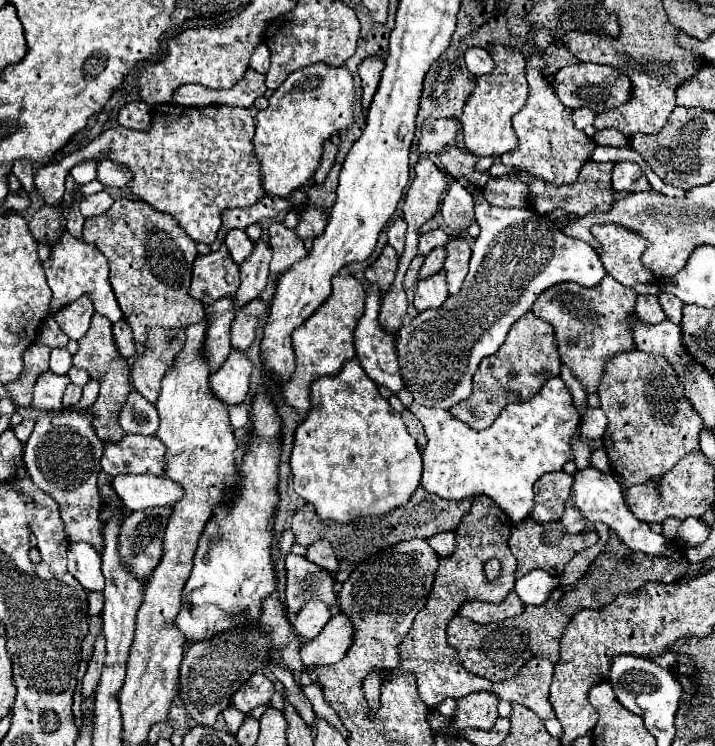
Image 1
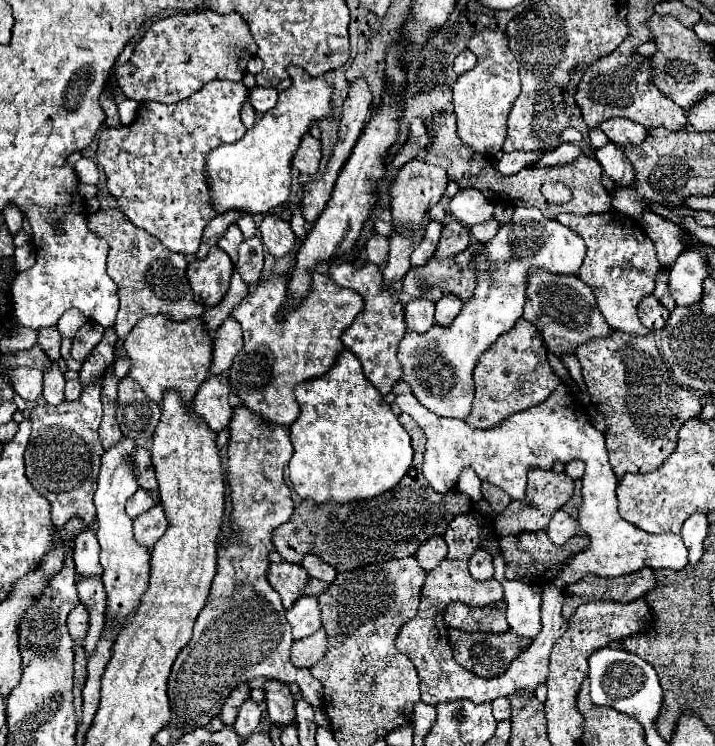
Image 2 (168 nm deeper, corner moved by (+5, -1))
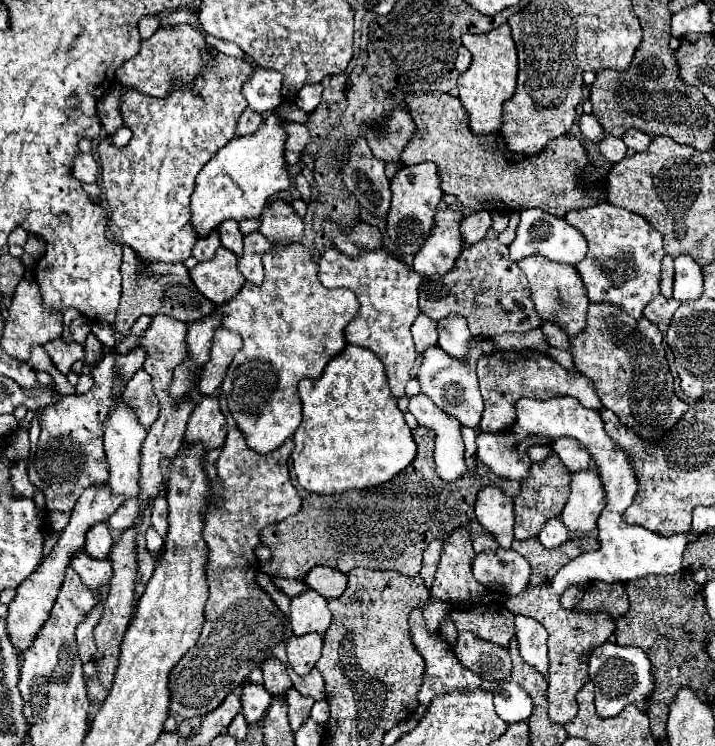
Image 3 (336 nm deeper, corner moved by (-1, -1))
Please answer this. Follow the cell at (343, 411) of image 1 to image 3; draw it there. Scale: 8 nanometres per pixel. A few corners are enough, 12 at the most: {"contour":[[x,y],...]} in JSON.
{"contour":[[346,345],[302,379],[308,493],[378,487],[416,443],[380,359]]}

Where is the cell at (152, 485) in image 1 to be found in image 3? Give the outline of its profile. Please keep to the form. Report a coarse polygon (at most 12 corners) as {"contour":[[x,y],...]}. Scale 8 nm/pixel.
{"contour":[[126,499],[108,525],[126,531],[140,515],[140,499]]}

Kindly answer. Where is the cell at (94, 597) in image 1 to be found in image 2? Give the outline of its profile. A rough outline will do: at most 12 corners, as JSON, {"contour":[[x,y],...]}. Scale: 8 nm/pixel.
{"contour":[[82,603],[68,615],[68,633],[84,647],[90,615]]}

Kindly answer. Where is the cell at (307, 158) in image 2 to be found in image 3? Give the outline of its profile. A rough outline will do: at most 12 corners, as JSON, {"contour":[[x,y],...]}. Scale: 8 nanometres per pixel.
{"contour":[[288,123],[286,161],[298,165],[310,143],[306,125]]}

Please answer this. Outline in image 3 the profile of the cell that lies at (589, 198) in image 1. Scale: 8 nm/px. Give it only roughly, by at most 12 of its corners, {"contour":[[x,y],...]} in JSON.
{"contour":[[408,95],[400,165],[434,161],[472,211],[606,201],[576,137],[516,155],[454,95]]}

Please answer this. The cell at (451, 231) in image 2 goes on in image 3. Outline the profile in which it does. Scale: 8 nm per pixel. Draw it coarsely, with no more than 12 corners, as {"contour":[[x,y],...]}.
{"contour":[[478,211],[462,219],[466,245],[482,241],[490,229],[490,213]]}

